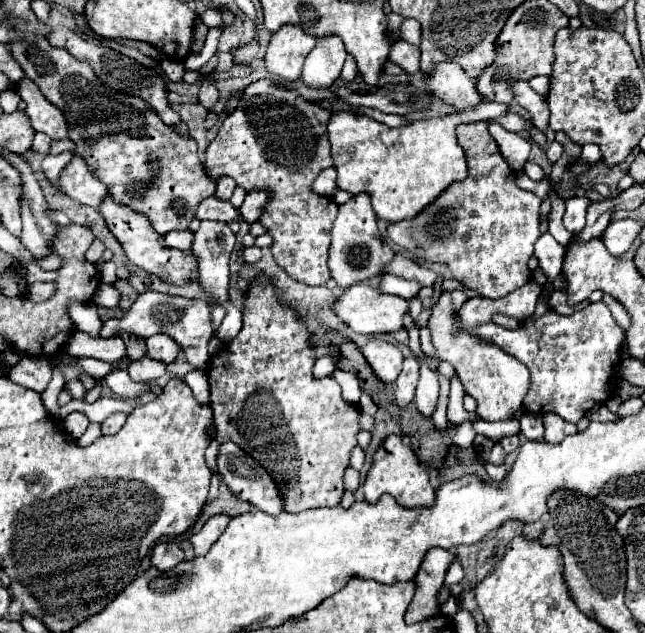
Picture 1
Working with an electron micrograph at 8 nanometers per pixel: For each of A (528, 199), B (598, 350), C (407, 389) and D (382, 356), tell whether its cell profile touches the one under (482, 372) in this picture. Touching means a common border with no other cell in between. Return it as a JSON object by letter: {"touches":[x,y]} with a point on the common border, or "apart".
{"A":{"touches":[506,294]},"B":{"touches":[507,354]},"C":"apart","D":"apart"}

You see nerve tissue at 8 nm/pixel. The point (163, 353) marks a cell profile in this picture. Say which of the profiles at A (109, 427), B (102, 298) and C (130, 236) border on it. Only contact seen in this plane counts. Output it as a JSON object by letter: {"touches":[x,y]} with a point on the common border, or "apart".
{"A":"apart","B":"apart","C":"apart"}

